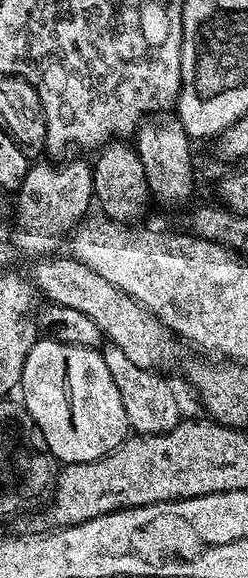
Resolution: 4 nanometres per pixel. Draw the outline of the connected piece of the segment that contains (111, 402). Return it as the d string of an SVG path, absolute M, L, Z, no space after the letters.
M49 336L39 337L24 360L21 390L21 401L26 411L40 428L47 448L59 463L91 462L103 458L105 454L118 449L131 433L128 416L124 412L124 400L120 400L112 372L108 372L108 364L104 364L97 349L56 342Z

